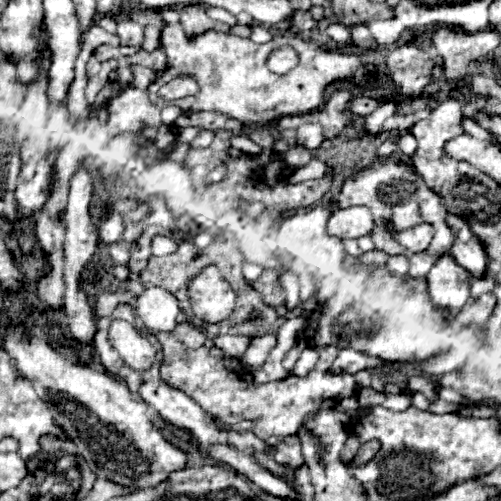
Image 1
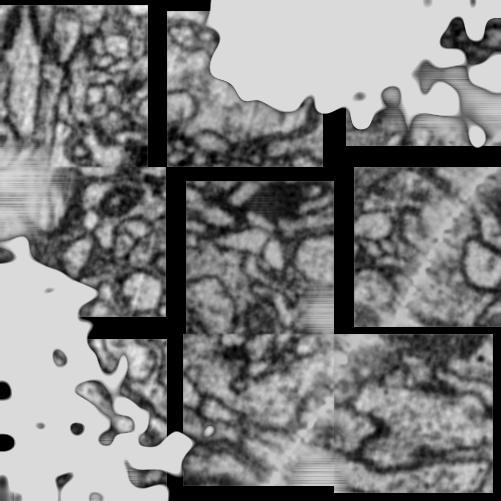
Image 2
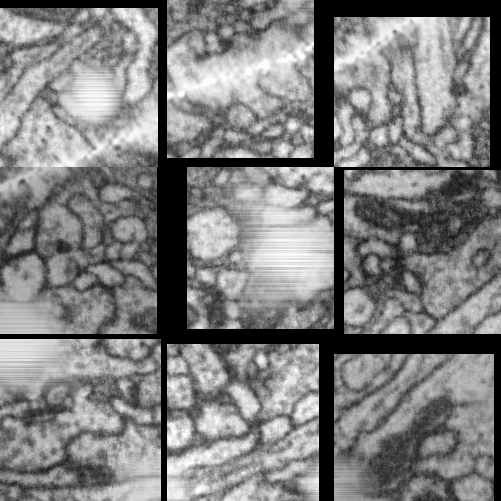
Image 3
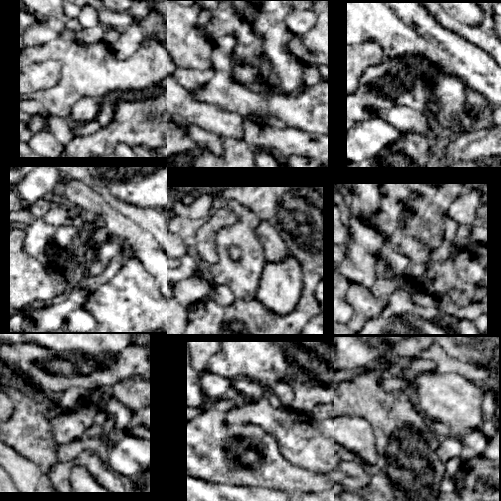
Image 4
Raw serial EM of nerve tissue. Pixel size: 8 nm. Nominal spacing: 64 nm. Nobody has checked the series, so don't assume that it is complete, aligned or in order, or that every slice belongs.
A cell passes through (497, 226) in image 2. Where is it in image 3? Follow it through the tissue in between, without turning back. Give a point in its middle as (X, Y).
(23, 238)

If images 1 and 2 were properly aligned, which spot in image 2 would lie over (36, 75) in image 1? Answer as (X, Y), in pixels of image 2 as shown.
(21, 91)

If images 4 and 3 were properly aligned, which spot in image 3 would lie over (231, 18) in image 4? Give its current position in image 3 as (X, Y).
(240, 364)

